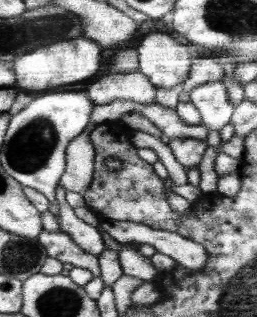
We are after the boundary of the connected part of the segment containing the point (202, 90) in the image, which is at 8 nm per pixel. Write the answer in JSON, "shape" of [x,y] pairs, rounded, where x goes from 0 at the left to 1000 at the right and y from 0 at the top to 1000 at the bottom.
{"shape":[[[860,252],[790,262],[739,287],[743,325],[782,360],[809,413],[852,413],[899,388],[914,331],[887,300],[883,268]]]}

